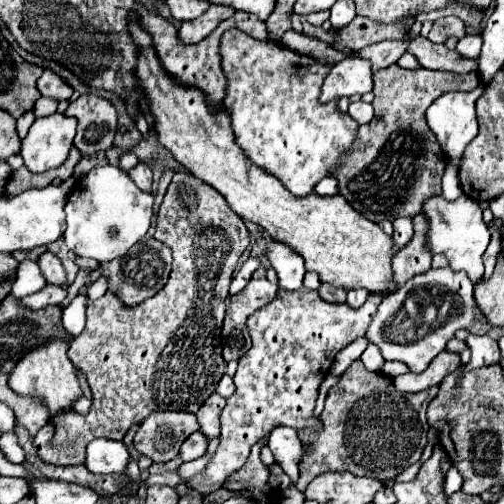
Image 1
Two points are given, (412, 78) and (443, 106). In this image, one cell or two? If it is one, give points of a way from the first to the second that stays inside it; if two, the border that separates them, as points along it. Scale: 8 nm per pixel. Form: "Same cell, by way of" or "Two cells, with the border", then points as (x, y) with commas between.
Two cells, with the border (448, 161), (438, 138), (428, 127), (426, 119), (428, 107), (443, 94), (456, 91), (473, 91), (483, 85)

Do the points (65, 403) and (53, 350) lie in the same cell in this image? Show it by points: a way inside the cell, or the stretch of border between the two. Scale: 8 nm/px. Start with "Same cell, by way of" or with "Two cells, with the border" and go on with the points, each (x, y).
Same cell, by way of (56, 377)

